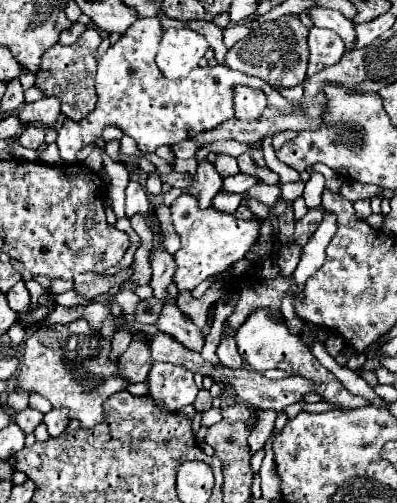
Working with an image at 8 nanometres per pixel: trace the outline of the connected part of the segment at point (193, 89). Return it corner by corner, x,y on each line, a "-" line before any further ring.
158,17
138,19
126,29
122,39
98,59
98,107
80,123
64,119
62,127
58,129
56,145
66,163
74,163
76,153
86,145
96,143
102,137
104,127
108,125
118,127
124,135
132,137
142,153
152,153
160,145
174,145
184,139
192,139
202,131
214,129
234,117
232,87
236,85
250,85
262,89
266,91
270,107
278,107
286,113
294,111
296,103
286,103
286,99
262,79
244,75
240,71
232,71
230,67
196,67
184,79
166,79
162,71
158,71
152,51
146,51
146,47
158,47
160,35
162,23

